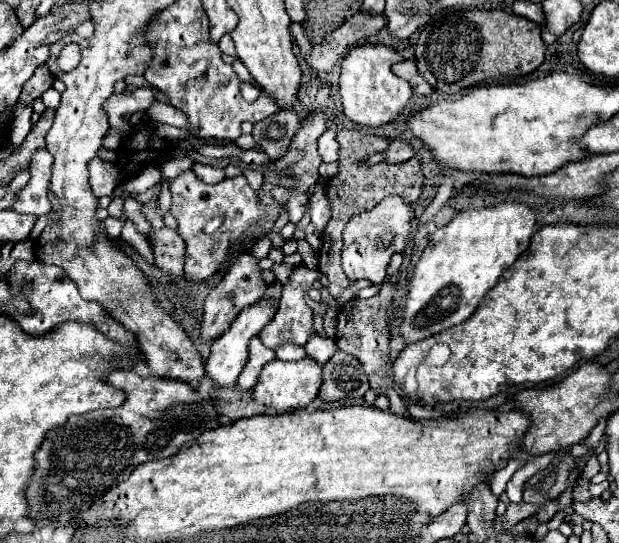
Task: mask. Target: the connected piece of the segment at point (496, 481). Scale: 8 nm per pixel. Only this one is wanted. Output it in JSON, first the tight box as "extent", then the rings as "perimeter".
{"extent":[490,459,525,496],"perimeter":[[[510,459],[507,465],[497,471],[490,479],[490,489],[495,496],[500,496],[506,488],[508,481],[511,479],[512,475],[521,467],[523,467],[525,462],[519,461],[517,459]]]}

